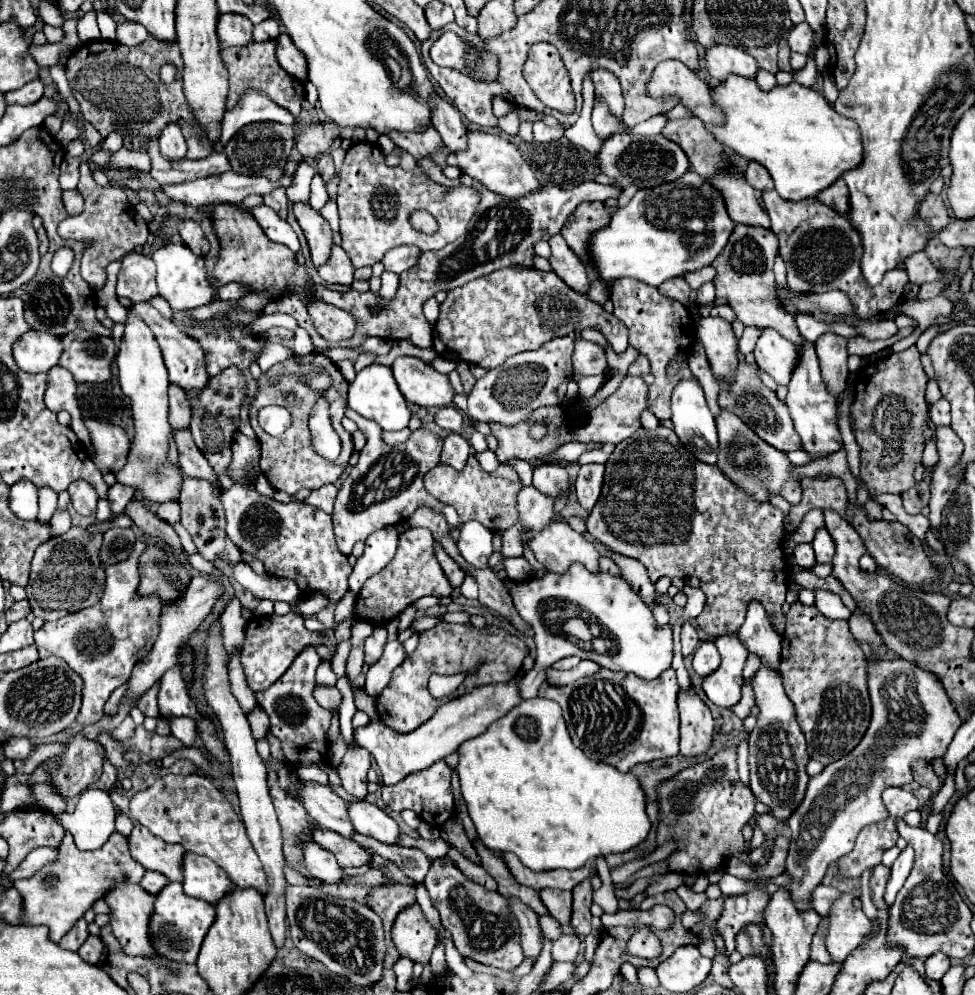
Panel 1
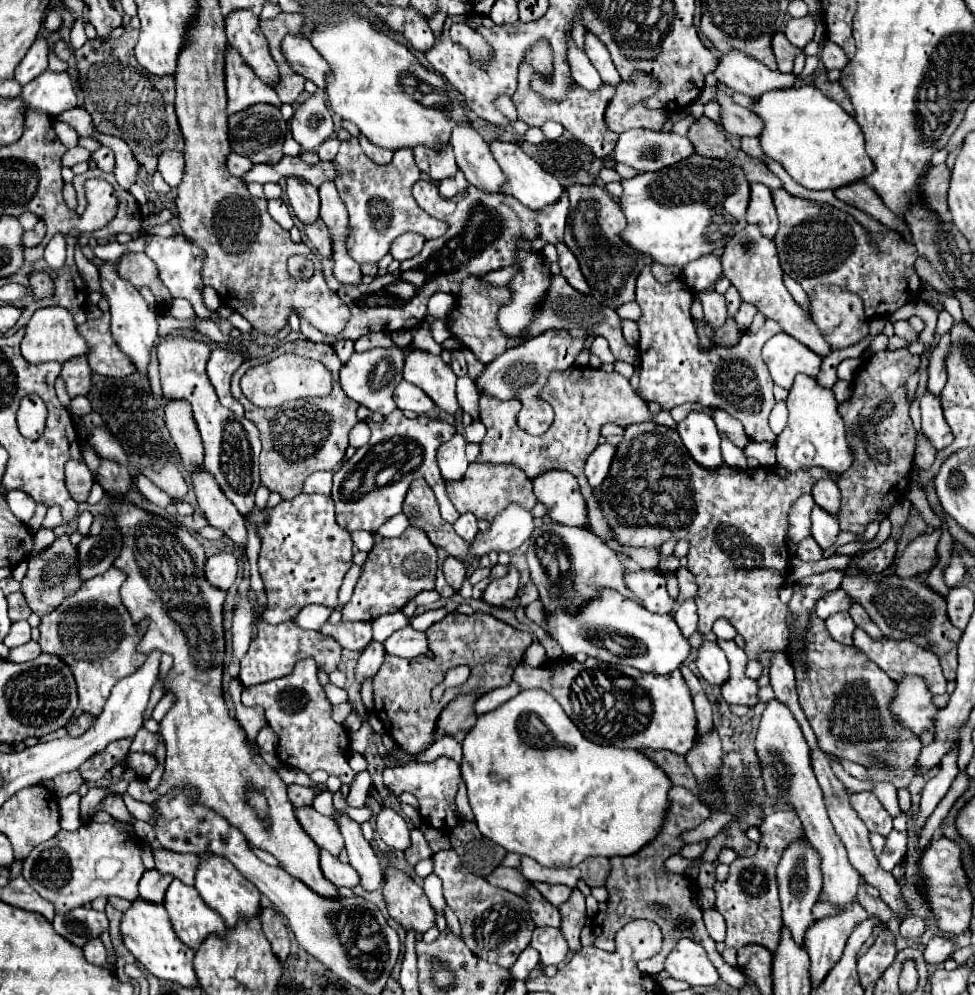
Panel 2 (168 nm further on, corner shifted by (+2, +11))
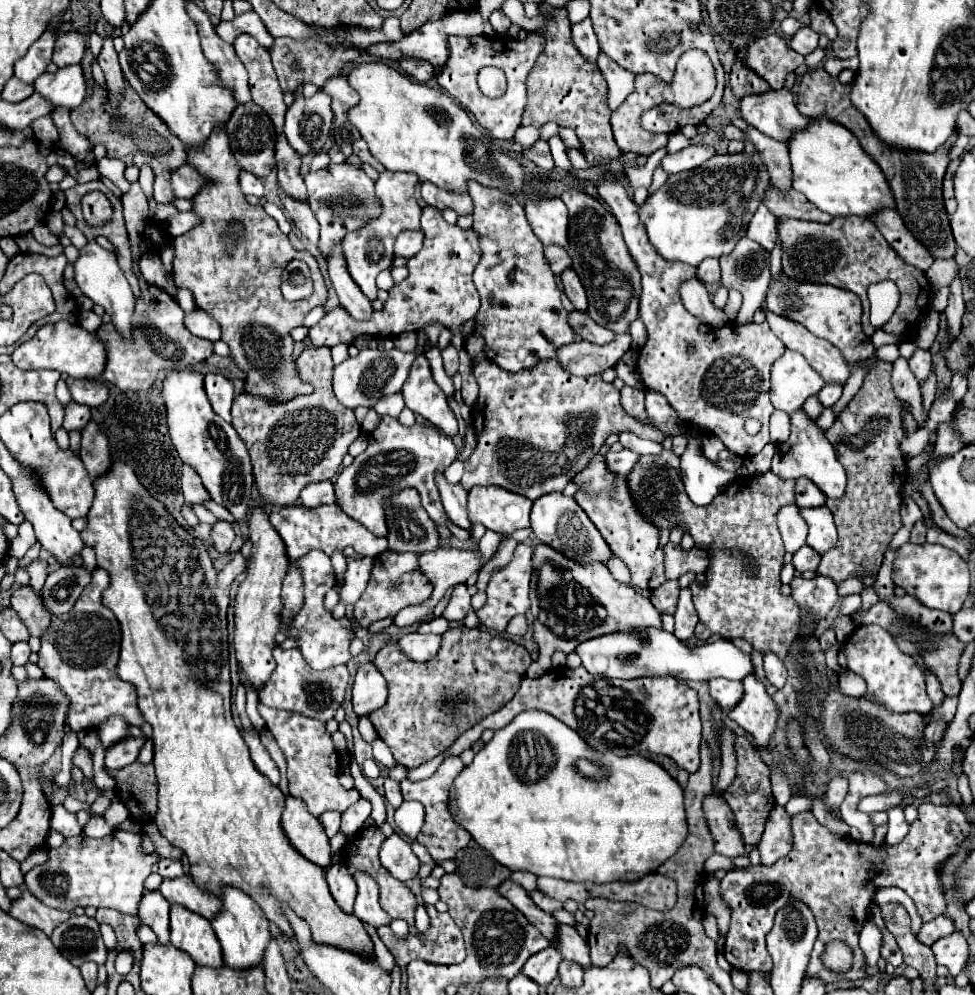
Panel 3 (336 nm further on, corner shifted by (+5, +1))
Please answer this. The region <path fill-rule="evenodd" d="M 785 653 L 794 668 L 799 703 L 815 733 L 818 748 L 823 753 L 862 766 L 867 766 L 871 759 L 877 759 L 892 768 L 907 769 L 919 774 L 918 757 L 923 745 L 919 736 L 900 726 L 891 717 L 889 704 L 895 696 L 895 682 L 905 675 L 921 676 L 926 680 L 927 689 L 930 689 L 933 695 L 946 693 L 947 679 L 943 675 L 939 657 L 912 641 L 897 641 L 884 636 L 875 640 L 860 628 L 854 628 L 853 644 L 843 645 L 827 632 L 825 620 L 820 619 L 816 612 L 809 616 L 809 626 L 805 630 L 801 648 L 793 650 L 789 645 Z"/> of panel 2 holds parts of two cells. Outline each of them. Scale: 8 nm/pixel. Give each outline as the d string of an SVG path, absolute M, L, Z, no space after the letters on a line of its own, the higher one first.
M816 612L809 616L801 648L793 650L789 645L785 653L794 668L799 703L823 753L862 766L877 759L892 768L919 774L918 757L923 748L920 738L900 726L890 714L895 681L869 661L866 654L854 644L843 645L834 640L827 632L825 620Z
M854 628L853 644L868 656L869 661L873 661L878 665L879 669L882 669L887 677L890 677L893 681L898 682L905 675L921 676L923 680L926 680L927 689L930 689L933 695L947 692L947 679L943 675L939 657L936 657L934 653L922 646L915 645L912 641L897 641L897 639L884 636L881 636L879 640L875 640L870 637L869 633L860 628Z

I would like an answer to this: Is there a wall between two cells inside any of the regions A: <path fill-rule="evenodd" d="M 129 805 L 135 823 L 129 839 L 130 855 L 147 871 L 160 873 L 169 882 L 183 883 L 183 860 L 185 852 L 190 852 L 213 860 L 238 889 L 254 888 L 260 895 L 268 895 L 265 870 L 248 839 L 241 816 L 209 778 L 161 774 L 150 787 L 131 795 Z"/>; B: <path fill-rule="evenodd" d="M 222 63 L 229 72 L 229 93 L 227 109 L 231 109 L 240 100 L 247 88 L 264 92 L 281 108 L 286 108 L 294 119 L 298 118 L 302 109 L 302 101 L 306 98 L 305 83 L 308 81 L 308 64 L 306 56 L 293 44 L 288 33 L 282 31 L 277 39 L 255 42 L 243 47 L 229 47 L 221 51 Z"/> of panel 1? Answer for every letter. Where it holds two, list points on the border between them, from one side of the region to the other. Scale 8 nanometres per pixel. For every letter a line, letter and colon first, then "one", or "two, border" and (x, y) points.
A: two, border (135, 823), (143, 825), (165, 842), (178, 844), (185, 851)
B: two, border (277, 39), (275, 55), (279, 65), (295, 79), (299, 79), (304, 83)

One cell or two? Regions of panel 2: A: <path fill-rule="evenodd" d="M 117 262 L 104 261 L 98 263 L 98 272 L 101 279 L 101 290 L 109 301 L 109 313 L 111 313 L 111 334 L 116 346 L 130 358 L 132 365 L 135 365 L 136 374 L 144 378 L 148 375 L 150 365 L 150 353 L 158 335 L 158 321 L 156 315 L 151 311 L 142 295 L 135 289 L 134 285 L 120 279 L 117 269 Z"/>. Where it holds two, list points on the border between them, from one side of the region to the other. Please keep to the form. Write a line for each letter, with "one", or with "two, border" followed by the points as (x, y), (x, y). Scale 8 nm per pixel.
A: one

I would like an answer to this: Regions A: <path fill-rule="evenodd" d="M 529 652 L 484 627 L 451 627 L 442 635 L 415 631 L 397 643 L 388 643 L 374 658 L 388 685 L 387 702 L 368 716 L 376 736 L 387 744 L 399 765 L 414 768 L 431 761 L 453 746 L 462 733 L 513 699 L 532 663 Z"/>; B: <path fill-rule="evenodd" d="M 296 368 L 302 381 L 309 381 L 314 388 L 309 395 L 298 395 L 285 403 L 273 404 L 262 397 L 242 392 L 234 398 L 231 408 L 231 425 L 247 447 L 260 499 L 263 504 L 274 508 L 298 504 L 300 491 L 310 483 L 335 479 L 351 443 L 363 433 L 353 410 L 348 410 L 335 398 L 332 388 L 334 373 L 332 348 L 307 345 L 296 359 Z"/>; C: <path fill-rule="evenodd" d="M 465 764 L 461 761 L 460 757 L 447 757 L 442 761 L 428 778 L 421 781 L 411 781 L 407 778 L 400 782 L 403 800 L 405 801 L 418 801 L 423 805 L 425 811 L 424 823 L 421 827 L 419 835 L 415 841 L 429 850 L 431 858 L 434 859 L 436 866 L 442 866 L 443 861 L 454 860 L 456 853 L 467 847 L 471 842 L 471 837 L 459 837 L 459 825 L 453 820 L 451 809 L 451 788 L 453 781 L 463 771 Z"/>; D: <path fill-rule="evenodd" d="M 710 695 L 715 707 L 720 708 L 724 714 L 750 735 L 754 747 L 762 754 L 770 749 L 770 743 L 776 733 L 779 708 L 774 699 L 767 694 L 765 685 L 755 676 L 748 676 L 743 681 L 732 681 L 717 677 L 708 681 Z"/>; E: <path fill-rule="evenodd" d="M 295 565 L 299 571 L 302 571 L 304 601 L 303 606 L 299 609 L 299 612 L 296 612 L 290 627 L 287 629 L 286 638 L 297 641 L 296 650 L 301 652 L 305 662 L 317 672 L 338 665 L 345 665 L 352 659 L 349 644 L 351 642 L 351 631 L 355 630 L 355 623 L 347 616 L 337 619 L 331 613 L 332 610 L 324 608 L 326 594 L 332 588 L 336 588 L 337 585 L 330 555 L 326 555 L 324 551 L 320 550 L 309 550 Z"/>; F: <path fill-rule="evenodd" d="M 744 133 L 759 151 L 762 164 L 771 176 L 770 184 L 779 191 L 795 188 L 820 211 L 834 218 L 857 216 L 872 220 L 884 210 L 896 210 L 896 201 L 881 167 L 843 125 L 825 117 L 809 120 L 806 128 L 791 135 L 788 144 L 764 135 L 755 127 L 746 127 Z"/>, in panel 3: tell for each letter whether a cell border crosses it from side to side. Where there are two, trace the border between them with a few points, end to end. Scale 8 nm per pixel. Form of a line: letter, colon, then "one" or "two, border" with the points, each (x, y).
A: two, border (442, 635), (437, 652), (425, 661), (410, 659), (402, 652), (397, 643)
B: one
C: one
D: two, border (742, 681), (742, 697), (726, 714)
E: one
F: two, border (788, 144), (787, 153), (791, 163), (792, 187)

